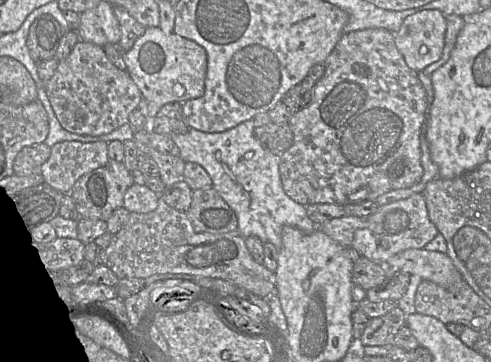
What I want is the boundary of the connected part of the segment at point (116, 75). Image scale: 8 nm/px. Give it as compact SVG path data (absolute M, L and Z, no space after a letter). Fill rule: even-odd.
M81 40L74 46L66 59L59 61L55 73L44 84L44 87L62 128L70 133L88 136L106 135L122 125L128 124L131 112L143 97L128 72L112 64L107 58L103 47Z

